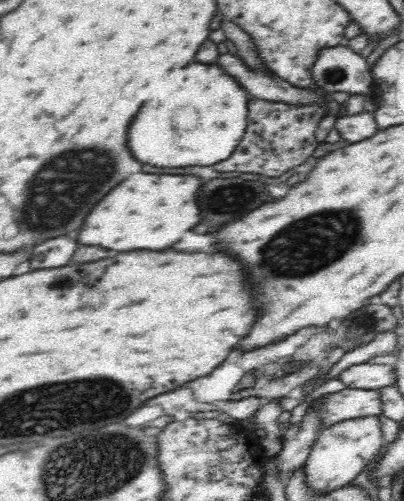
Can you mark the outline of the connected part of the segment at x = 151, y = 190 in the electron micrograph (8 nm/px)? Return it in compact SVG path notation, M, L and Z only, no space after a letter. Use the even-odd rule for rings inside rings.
M137 173L119 187L115 187L87 217L79 241L87 245L101 245L105 249L169 249L183 239L193 227L201 223L199 193L203 179L197 175L157 175Z

